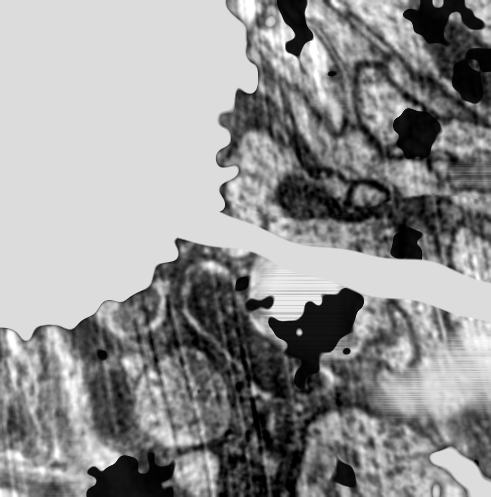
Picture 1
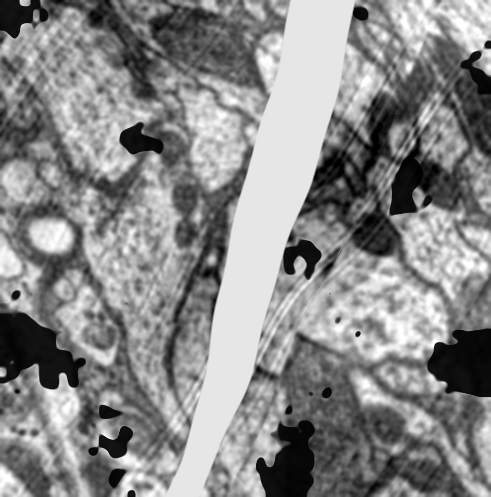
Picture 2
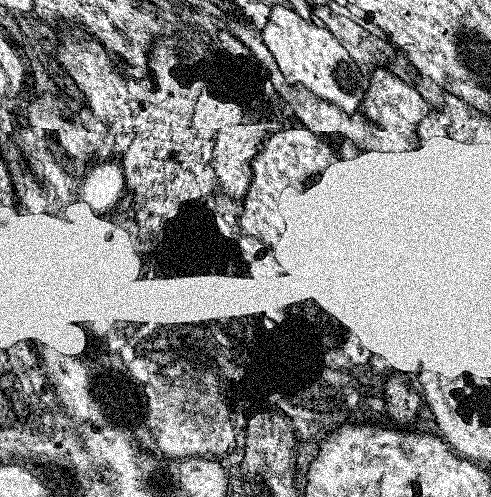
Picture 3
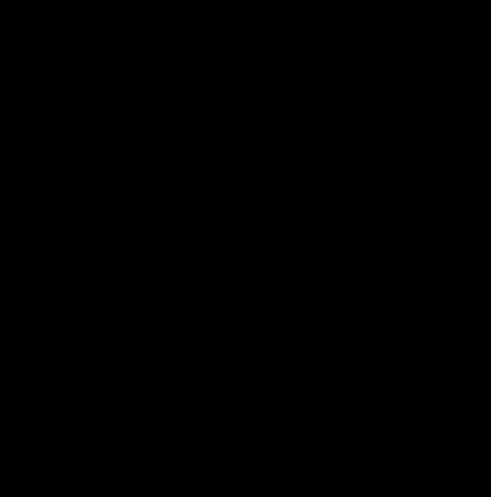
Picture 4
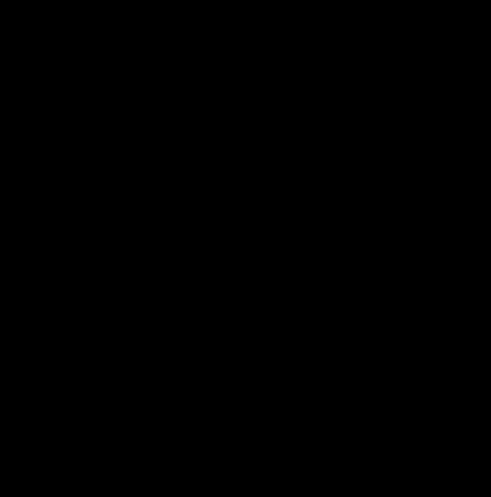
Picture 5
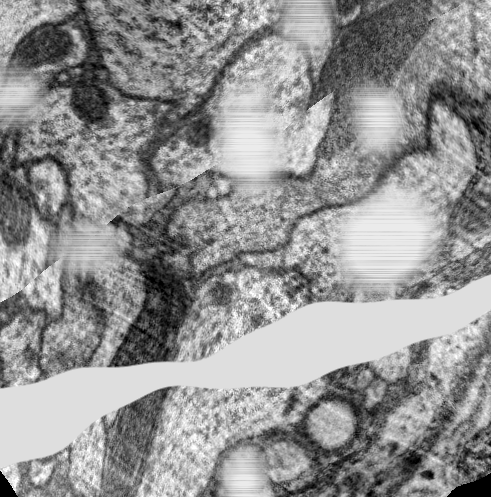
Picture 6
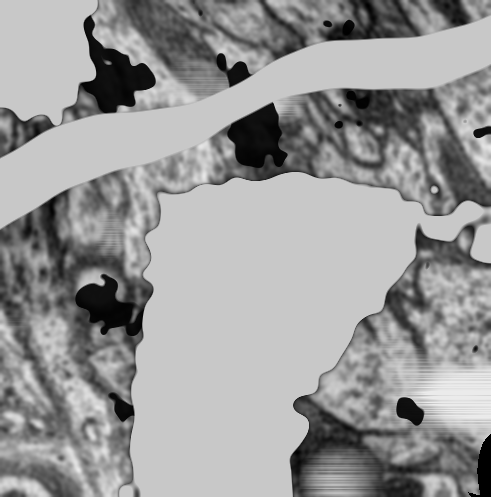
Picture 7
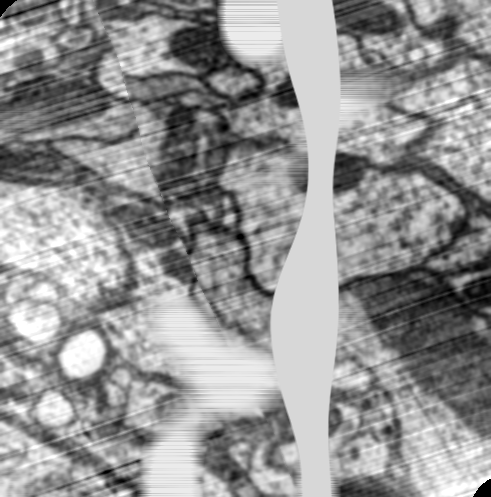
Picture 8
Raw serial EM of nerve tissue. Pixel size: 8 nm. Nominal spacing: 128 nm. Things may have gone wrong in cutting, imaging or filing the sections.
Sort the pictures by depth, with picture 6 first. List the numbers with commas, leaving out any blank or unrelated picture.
6, 7, 8, 2, 3, 1

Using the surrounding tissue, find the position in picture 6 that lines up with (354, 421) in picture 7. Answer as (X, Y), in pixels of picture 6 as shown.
(300, 103)

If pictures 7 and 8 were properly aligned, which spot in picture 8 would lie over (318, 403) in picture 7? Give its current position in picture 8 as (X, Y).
(370, 272)

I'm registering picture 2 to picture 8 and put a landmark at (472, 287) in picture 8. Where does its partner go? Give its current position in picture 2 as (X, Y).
(397, 426)

